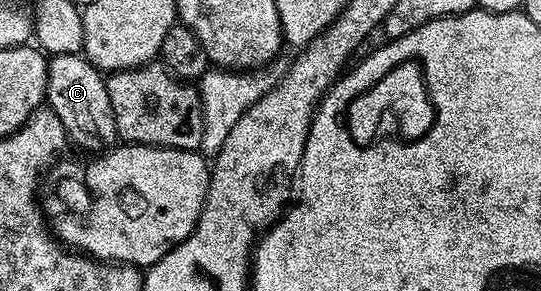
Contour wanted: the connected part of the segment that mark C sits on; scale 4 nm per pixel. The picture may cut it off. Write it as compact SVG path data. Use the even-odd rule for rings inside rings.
M59 53L50 56L48 63L47 105L59 115L59 123L63 123L68 140L81 149L97 149L93 151L118 144L115 115L111 111L102 70L96 69L81 53Z

